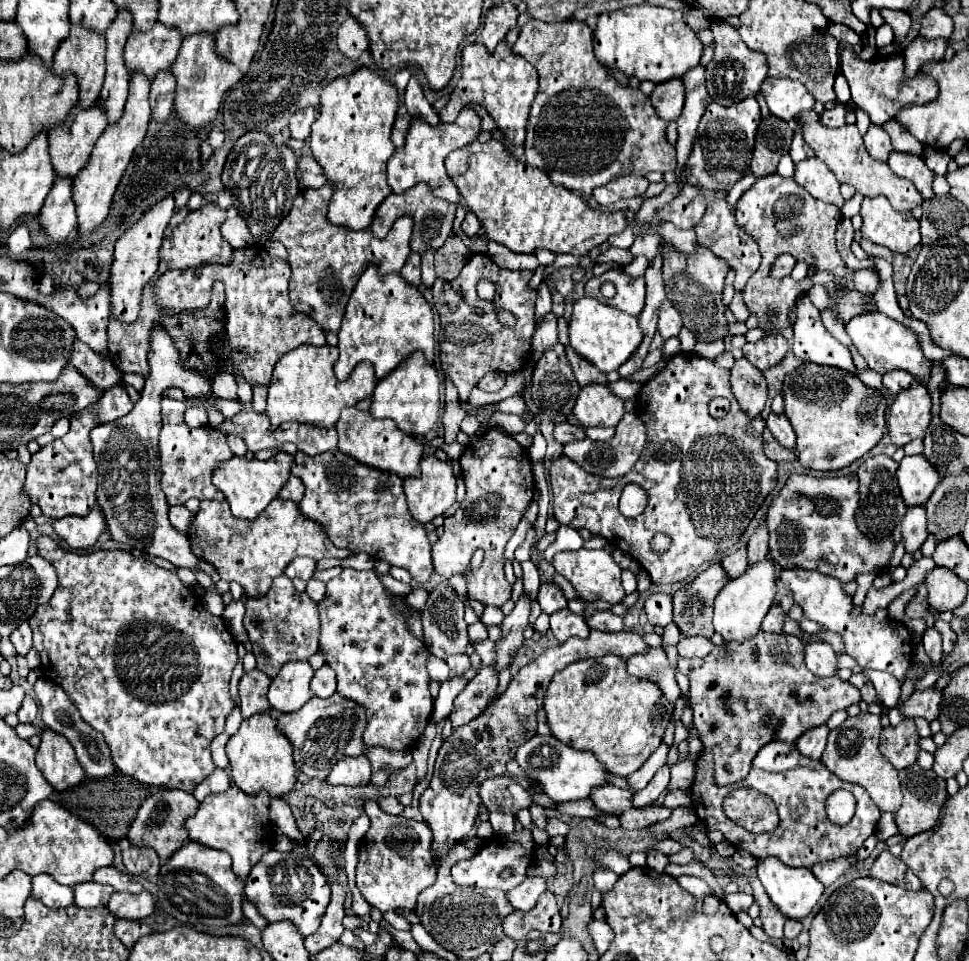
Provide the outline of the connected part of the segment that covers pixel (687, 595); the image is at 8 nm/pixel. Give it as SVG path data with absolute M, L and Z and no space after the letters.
M721 563L711 565L707 571L703 571L695 581L685 585L673 595L673 613L675 613L675 625L681 633L687 637L713 637L713 601L717 593L727 585L725 571L721 569Z

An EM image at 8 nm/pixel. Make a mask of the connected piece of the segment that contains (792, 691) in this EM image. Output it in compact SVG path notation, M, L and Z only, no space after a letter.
M757 633L745 645L715 647L705 659L679 657L679 669L689 679L689 701L695 711L695 729L705 749L713 751L715 781L739 783L747 777L751 761L771 741L795 743L807 729L827 723L831 713L861 701L861 693L841 677L817 681L803 661L801 639L787 633Z

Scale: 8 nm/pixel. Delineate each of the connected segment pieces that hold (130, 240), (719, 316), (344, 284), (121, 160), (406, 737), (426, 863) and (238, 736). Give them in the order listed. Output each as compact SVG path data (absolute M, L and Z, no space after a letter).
M173 197L159 201L151 211L147 211L123 237L115 243L115 259L111 267L109 279L109 299L111 299L111 313L121 323L133 323L139 315L139 299L143 285L155 275L159 263L159 247L163 241L163 233L169 225L173 215Z
M697 245L695 253L677 253L675 259L671 261L669 255L663 259L663 281L665 281L665 291L667 299L673 303L673 307L679 309L683 325L697 337L697 341L711 343L715 339L725 337L725 305L721 303L721 293L723 293L723 281L727 275L729 267L725 261L721 261L717 255L709 253L707 247Z
M325 183L321 189L299 191L293 209L270 237L272 241L281 241L289 253L289 263L293 269L289 283L291 305L299 313L305 313L307 317L315 319L325 333L339 331L345 305L363 269L376 265L381 275L401 271L409 257L409 237L413 229L413 221L409 221L409 217L397 219L385 239L377 239L369 231L353 233L351 229L329 225L327 205L331 193L333 187L329 183Z
M133 77L129 83L129 97L125 105L125 113L117 125L109 125L101 139L97 141L93 149L93 157L89 157L89 165L81 169L81 177L73 181L73 203L77 207L77 231L79 235L93 233L107 217L115 189L125 173L125 167L129 165L133 151L143 143L147 135L147 125L151 119L151 107L149 107L149 81L145 77Z
M343 569L339 577L327 583L327 593L319 603L321 635L319 651L325 655L325 665L337 673L337 693L365 707L367 727L363 733L365 747L383 747L387 751L407 751L423 735L433 711L429 693L429 675L425 669L429 651L413 637L405 625L405 617L391 609L393 595L383 587L375 571Z
M367 801L365 803L365 811L371 819L371 827L367 831L367 835L363 837L361 845L359 845L359 863L357 863L357 887L363 893L363 897L367 899L367 903L371 907L377 907L381 913L391 911L391 909L405 909L405 911L413 911L417 905L417 895L435 883L435 865L433 865L433 857L429 853L431 847L431 829L427 827L427 823L415 821L415 819L405 819L401 815L387 815L375 801Z
M270 711L243 719L239 733L235 733L227 743L227 757L231 765L233 783L247 795L267 791L271 797L283 797L293 789L297 781L293 751L289 749L289 741L285 741L285 737L277 733L277 721L271 717Z

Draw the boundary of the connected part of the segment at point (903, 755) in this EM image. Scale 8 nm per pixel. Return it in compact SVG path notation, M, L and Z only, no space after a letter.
M905 719L897 727L889 725L881 731L879 749L895 769L905 769L913 765L917 759L917 753L919 753L917 741L919 741L919 735L913 719Z

